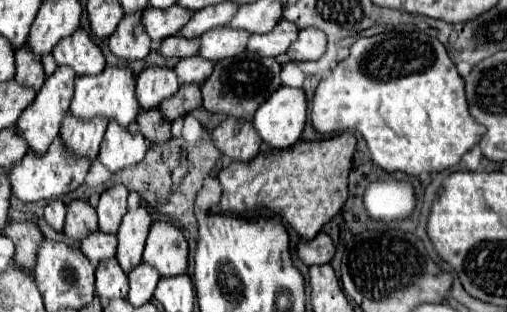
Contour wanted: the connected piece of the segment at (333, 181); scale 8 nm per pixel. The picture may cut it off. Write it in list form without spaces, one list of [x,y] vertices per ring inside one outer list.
[[[341,133],[321,141],[299,141],[291,149],[287,147],[277,153],[259,153],[255,161],[233,161],[219,173],[223,185],[219,211],[251,215],[257,209],[269,209],[309,241],[347,201],[347,177],[353,165],[355,145],[357,139],[351,133]]]

